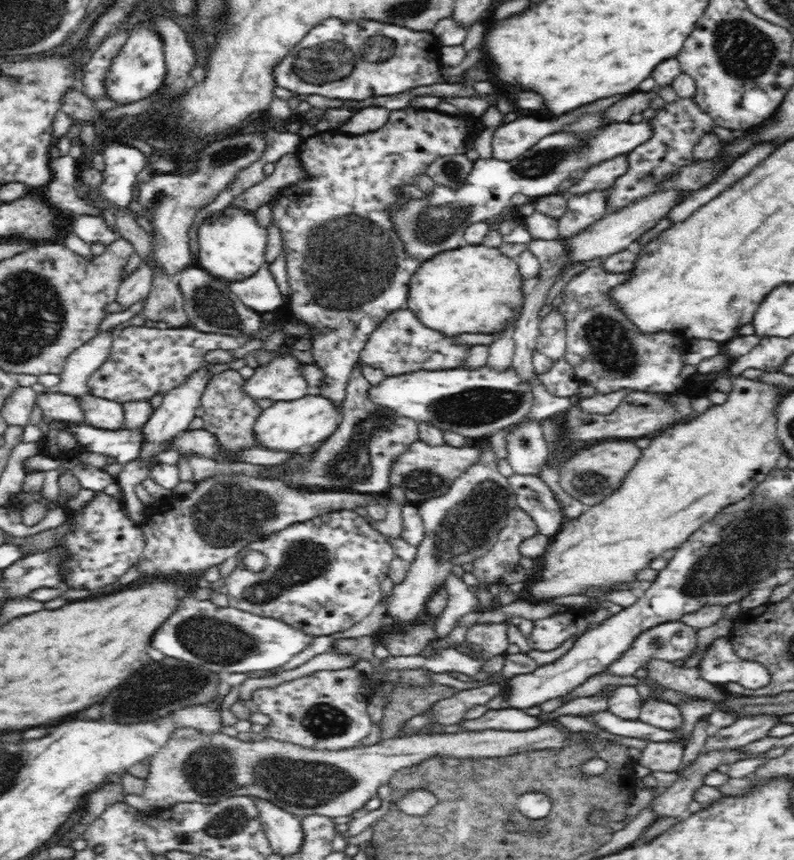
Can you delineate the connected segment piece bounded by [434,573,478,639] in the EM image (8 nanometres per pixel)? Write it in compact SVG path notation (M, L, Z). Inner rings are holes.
M454 573L448 574L443 586L448 591L448 604L437 618L435 628L435 639L444 638L455 627L454 622L461 616L472 613L478 604L474 592L468 590L468 586L462 582Z

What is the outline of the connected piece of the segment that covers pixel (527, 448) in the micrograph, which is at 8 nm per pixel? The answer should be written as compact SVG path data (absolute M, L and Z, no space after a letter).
M526 421L507 436L507 462L514 473L540 477L548 456L541 421Z

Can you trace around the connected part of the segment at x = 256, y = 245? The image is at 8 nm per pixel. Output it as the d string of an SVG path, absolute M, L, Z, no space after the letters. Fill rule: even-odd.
M232 207L226 208L224 212L216 212L210 217L205 218L198 228L198 255L195 256L195 265L204 271L210 273L222 281L232 282L241 281L251 277L260 267L267 264L265 260L266 240L268 240L268 232L264 228L260 228L254 220L254 216L250 212L242 212L242 208Z

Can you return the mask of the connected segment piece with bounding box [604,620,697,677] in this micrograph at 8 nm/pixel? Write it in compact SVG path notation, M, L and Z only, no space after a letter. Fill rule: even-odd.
M681 620L656 624L656 626L640 632L634 638L629 650L626 650L623 656L610 664L604 672L621 677L634 676L636 670L647 666L648 662L652 662L652 660L666 660L667 662L677 659L686 660L696 648L696 632L697 629L684 624Z

